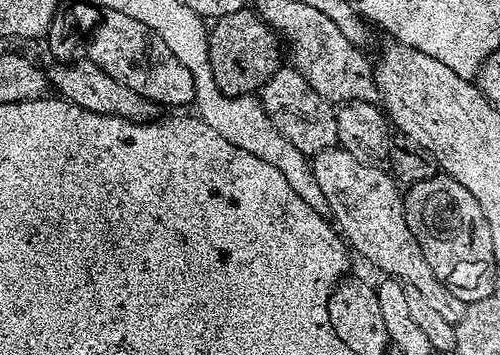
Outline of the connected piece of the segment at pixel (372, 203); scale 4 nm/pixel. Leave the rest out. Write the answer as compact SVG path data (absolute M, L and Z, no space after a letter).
M339 145L311 156L310 162L314 181L318 181L318 189L326 196L331 218L349 248L369 259L385 276L414 285L447 323L460 323L468 304L454 297L452 290L434 277L434 269L426 265L426 257L422 257L422 249L414 241L410 225L406 225L404 197L391 174L384 167L362 165L358 157L350 157Z

